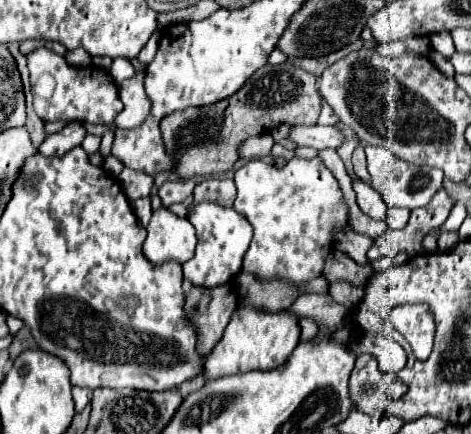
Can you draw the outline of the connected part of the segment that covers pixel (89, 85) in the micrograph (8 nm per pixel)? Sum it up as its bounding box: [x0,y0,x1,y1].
[26,47,122,125]

